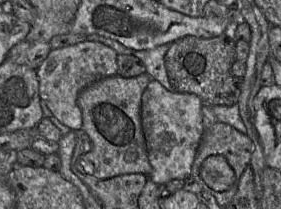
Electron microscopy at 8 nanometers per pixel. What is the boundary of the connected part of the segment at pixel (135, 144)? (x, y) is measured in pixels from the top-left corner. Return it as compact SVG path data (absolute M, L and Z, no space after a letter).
M146 73L131 78L117 74L97 80L79 93L82 129L92 141L92 150L78 158L75 166L78 171L98 179L133 173L148 176L151 173L141 121L142 95L151 80Z

